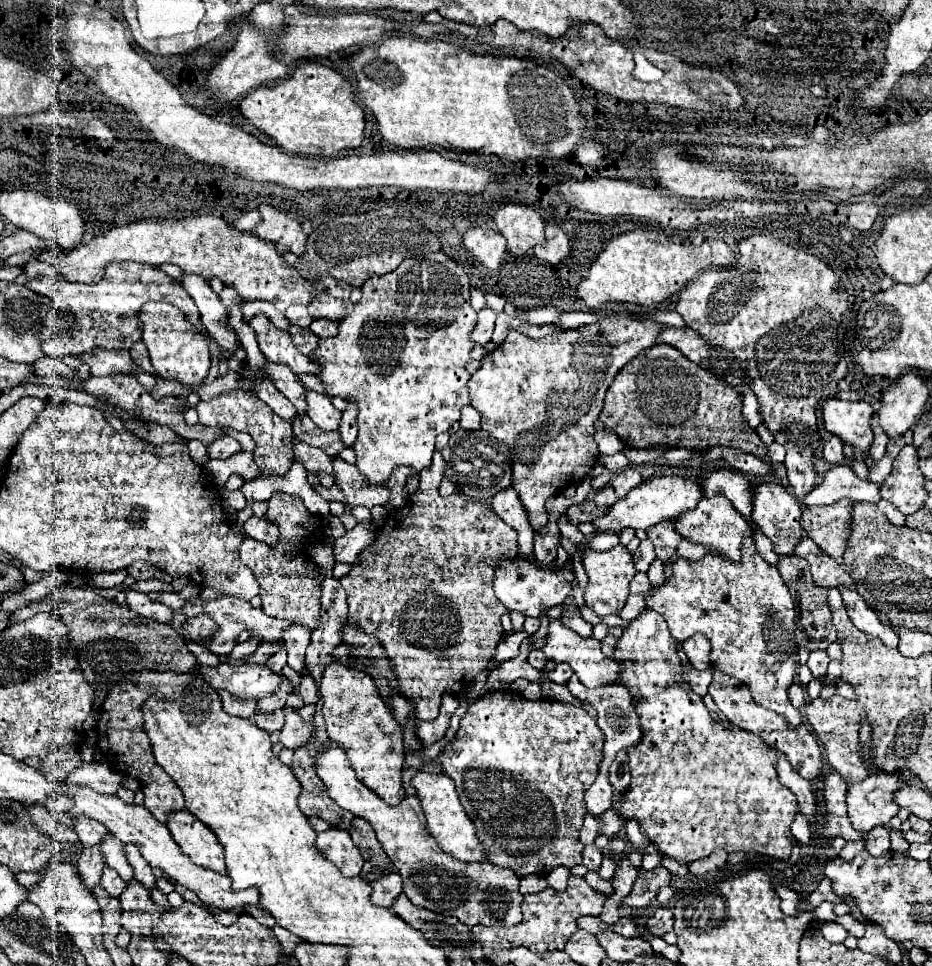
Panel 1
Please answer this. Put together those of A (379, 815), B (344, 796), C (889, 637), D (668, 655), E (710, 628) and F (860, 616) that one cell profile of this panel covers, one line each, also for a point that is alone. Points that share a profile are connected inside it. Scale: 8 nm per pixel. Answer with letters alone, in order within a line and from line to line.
A B
C F
D
E

